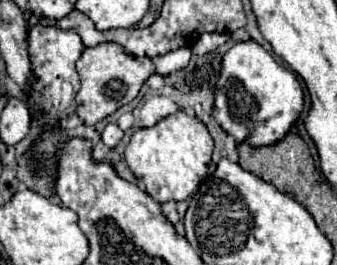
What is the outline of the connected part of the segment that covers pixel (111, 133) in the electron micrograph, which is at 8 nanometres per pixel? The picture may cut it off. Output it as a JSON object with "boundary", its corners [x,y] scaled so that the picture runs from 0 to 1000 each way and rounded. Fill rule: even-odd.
{"boundary":[[[320,464],[315,479],[309,479],[309,494],[303,494],[303,532],[309,532],[309,547],[320,547],[320,555],[338,555],[356,525],[362,525],[362,487],[344,472],[344,464]]]}

